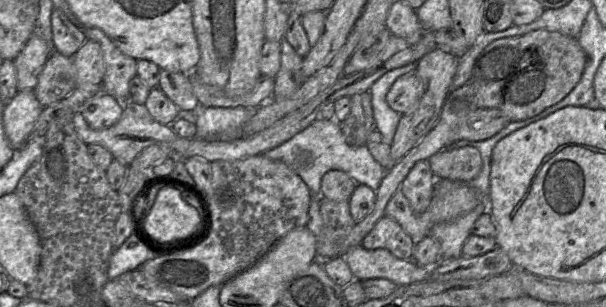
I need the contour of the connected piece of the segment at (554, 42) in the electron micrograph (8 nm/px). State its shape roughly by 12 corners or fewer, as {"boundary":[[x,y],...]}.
{"boundary":[[544,29],[500,38],[467,83],[513,121],[561,101],[587,55]]}

